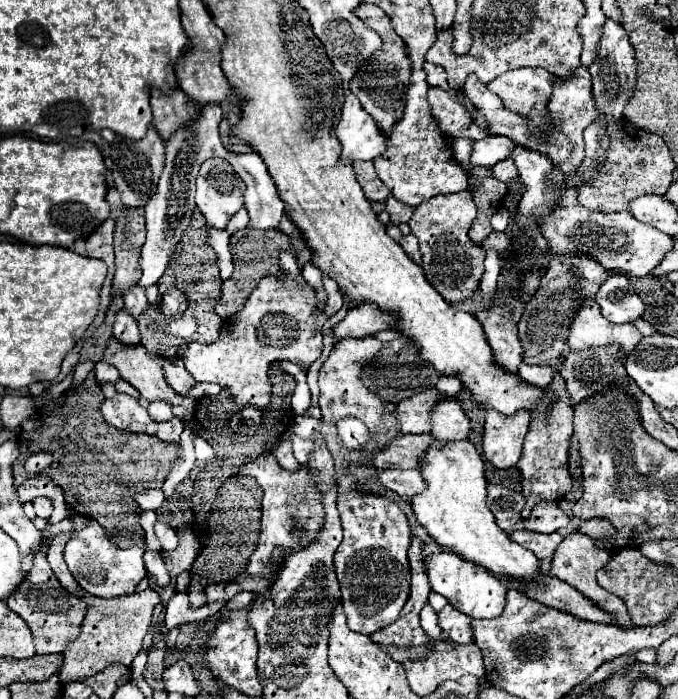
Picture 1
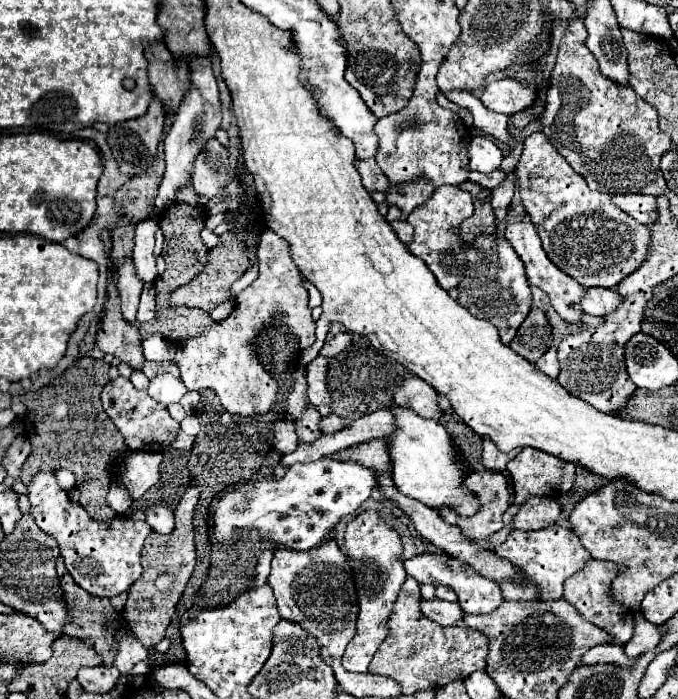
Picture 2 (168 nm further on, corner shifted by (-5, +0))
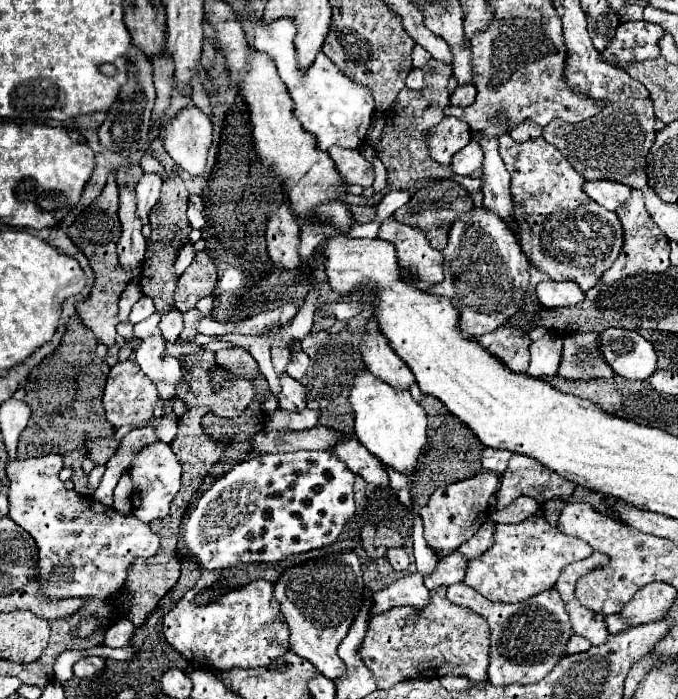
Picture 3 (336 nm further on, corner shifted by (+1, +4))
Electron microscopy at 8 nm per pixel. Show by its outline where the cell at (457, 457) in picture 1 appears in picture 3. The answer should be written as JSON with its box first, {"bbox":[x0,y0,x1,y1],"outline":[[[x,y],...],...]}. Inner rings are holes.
{"bbox":[348,367,426,475],"outline":[[[368,367],[358,369],[354,381],[350,385],[348,401],[354,409],[354,429],[356,439],[382,463],[394,467],[404,475],[412,475],[418,455],[426,445],[426,413],[424,409],[412,399],[410,391],[396,389],[382,381],[380,377],[372,375]]]}

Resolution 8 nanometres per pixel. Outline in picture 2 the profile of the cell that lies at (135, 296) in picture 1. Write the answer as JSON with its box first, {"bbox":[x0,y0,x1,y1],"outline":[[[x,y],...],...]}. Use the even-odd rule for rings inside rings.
{"bbox":[132,219,158,281],"outline":[[[148,219],[148,221],[142,221],[138,223],[136,227],[136,245],[134,245],[134,253],[132,253],[132,259],[134,259],[134,269],[136,269],[136,275],[140,281],[152,281],[158,271],[156,271],[156,259],[152,255],[154,251],[154,235],[158,231],[158,221],[156,219]]]}

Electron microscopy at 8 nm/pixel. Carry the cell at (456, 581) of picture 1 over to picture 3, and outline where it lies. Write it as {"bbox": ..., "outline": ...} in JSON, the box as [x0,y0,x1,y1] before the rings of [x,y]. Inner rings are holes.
{"bbox":[386,547,408,571],"outline":[[[392,547],[386,551],[386,559],[390,561],[390,565],[396,569],[396,571],[406,571],[408,569],[408,555],[404,549],[400,547]]]}

